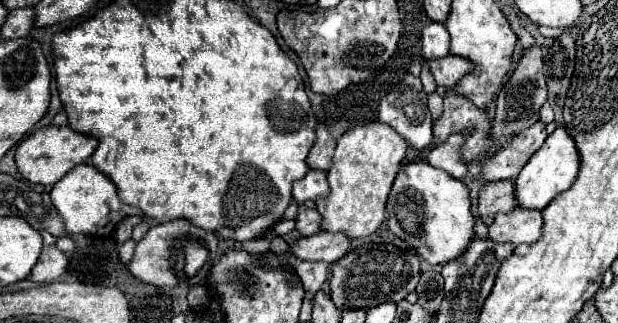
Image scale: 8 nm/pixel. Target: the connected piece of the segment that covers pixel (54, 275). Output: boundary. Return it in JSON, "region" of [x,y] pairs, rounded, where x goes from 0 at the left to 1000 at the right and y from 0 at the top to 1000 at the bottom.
{"region":[[[89,759],[70,765],[63,808],[50,839],[50,870],[83,876],[108,839],[108,820],[112,820],[112,808],[108,808],[108,789],[102,777],[95,777]]]}

